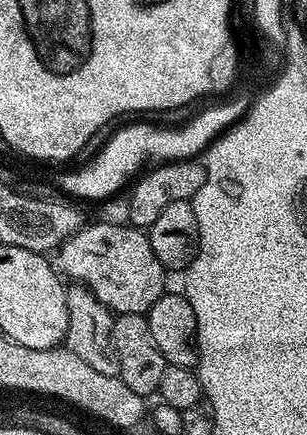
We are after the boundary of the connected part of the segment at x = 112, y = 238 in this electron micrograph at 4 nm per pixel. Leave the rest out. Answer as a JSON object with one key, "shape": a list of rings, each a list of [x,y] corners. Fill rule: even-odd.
{"shape":[[[93,222],[88,226],[88,224],[82,225],[79,230],[77,230],[73,235],[62,243],[59,247],[59,254],[61,254],[61,266],[59,262],[59,270],[62,275],[70,283],[80,284],[85,287],[85,289],[91,291],[101,303],[105,305],[108,310],[112,310],[114,315],[119,314],[144,314],[148,315],[149,309],[155,304],[155,300],[159,300],[162,294],[166,293],[167,286],[165,286],[165,277],[167,277],[167,271],[163,264],[159,264],[159,256],[155,256],[155,252],[151,248],[149,243],[149,235],[144,229],[138,228],[136,226],[131,226],[128,224],[122,224],[120,226],[117,222]]]}

